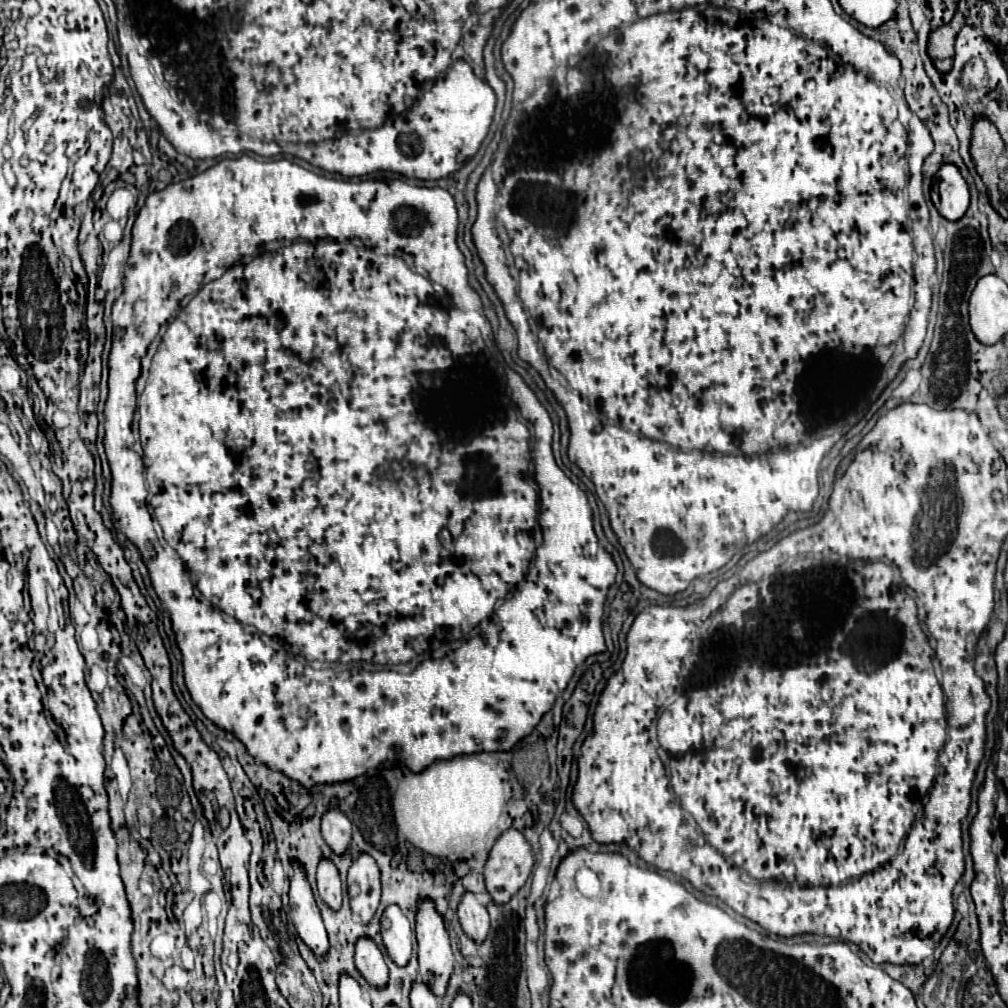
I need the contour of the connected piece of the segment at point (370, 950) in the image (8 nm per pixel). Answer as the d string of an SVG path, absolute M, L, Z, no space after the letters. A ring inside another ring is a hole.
M360 936L356 940L356 970L374 986L386 986L388 982L388 966L376 942L368 936Z

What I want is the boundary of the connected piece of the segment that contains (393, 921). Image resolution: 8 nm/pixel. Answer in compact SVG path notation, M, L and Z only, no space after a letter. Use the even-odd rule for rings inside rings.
M396 904L384 910L380 920L380 934L390 958L398 966L408 964L412 954L412 928L408 918L402 914L402 910Z

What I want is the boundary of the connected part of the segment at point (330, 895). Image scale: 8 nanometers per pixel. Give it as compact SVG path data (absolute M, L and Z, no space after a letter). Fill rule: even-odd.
M322 858L318 864L318 894L320 898L334 910L340 908L342 904L342 882L340 882L340 874L338 868L334 866L334 862L330 858Z

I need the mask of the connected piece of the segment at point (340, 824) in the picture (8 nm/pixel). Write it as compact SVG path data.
M326 810L322 816L322 838L326 844L336 852L342 854L350 846L350 834L352 826L346 814L340 814L340 810Z

